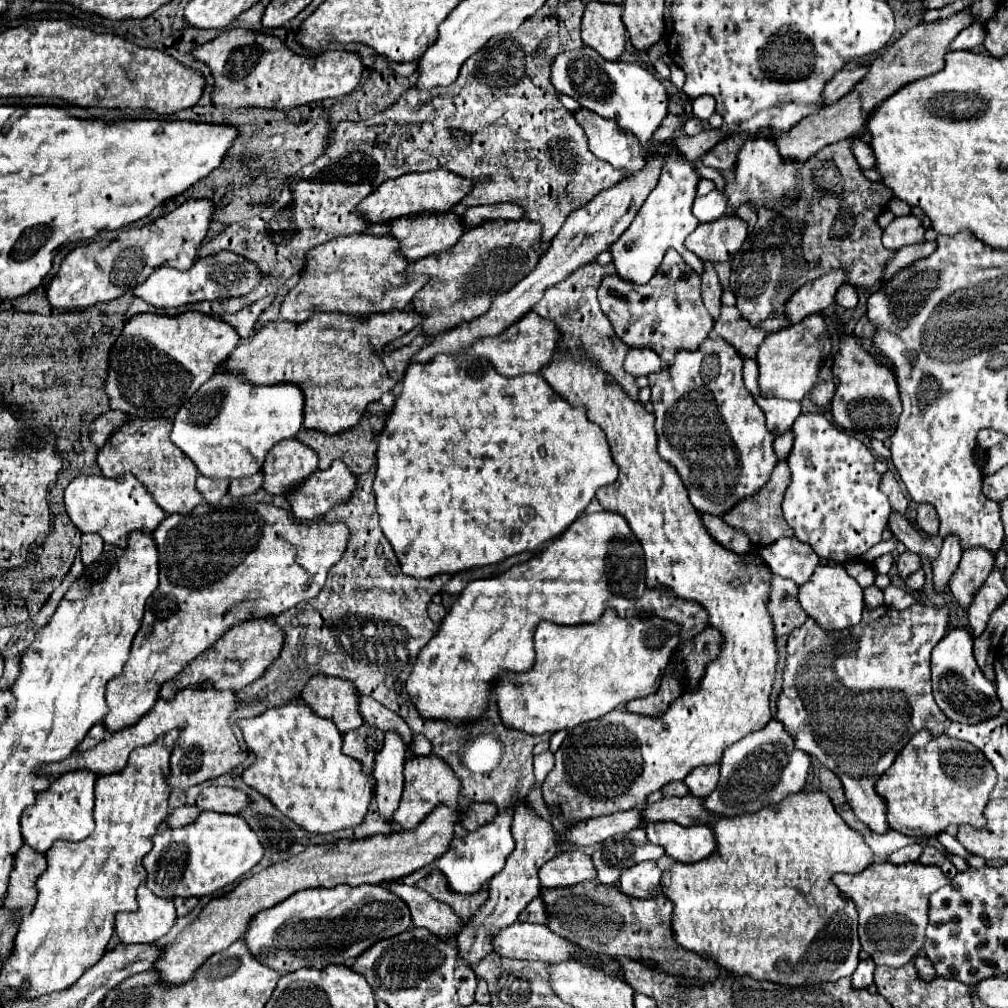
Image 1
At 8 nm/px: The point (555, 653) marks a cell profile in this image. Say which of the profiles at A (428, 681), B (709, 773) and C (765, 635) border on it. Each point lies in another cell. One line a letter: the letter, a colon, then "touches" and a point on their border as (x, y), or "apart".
A: touches (558, 624)
B: apart
C: touches (596, 718)

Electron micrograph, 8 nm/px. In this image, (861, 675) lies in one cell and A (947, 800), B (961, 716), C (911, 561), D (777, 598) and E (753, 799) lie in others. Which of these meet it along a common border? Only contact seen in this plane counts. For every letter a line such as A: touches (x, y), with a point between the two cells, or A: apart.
A: touches (890, 767)
B: touches (931, 679)
C: apart
D: touches (798, 627)
E: touches (792, 737)

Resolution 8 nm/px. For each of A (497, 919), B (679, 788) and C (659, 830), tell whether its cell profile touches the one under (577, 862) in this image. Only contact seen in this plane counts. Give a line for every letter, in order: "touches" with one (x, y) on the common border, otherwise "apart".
A: touches (541, 866)
B: apart
C: apart

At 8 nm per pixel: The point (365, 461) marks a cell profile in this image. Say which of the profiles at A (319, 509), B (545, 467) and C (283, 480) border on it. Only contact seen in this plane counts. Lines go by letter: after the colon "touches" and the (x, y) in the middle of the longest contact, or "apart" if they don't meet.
A: touches (343, 463)
B: touches (375, 442)
C: touches (310, 448)

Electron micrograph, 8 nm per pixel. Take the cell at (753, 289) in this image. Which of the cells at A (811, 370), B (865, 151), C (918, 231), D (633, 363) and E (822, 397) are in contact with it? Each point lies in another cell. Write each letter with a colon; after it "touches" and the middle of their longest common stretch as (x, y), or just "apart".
A: touches (778, 329)
B: touches (854, 155)
C: touches (883, 244)
D: apart
E: apart

